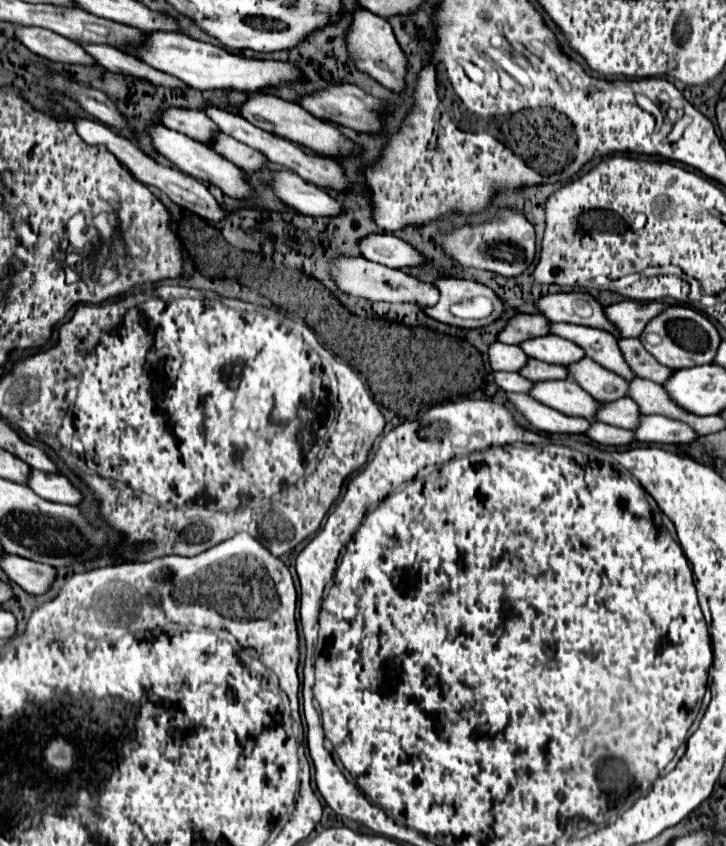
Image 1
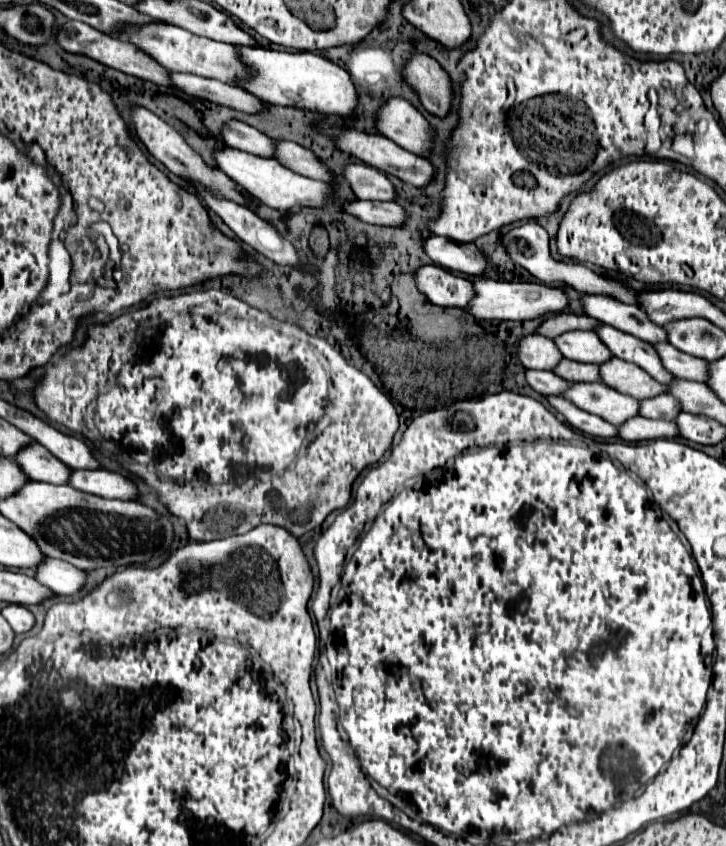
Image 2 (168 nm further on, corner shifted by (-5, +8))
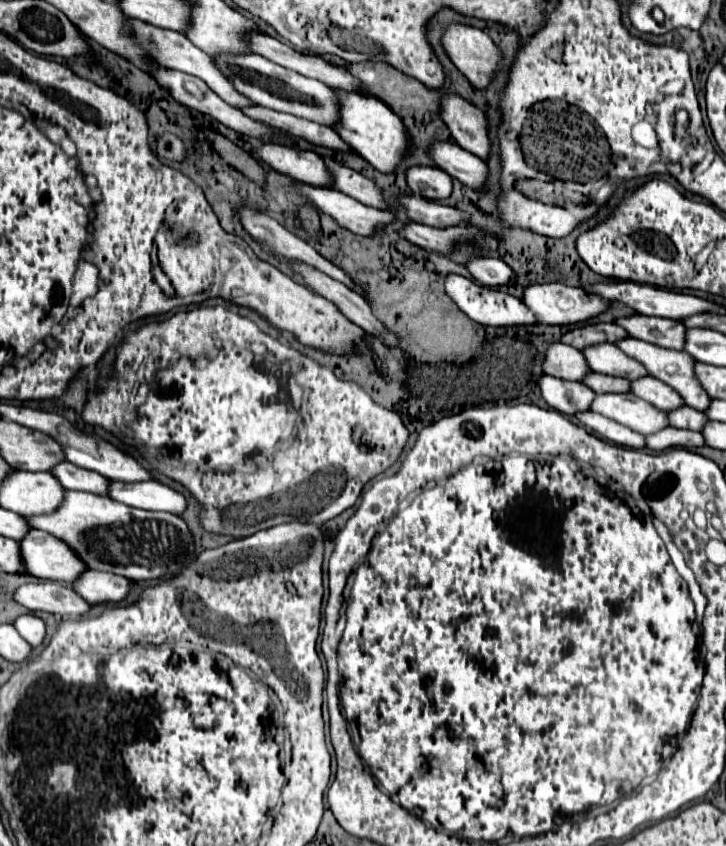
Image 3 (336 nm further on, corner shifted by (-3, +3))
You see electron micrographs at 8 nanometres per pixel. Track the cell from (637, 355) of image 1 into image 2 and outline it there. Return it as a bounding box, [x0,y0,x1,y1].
[656,344,708,382]

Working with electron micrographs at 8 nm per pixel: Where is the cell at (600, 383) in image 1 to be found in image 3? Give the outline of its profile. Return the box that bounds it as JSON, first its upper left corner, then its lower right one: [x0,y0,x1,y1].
[630,375,684,411]

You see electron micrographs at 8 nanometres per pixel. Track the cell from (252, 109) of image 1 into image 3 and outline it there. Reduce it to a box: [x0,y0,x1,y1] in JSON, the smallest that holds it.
[406,165,452,201]

